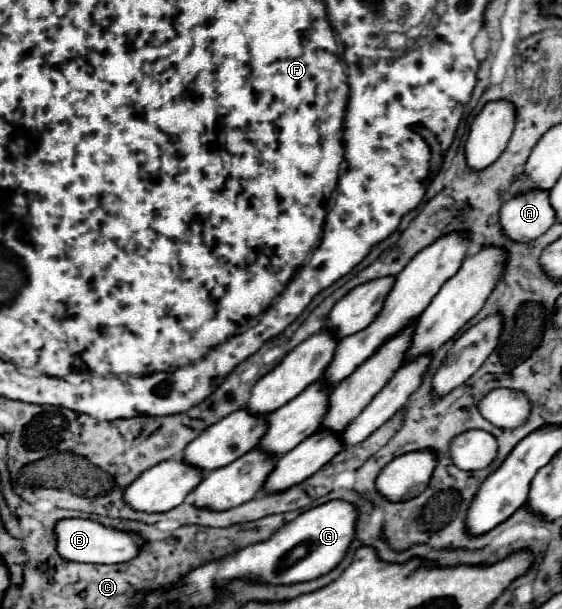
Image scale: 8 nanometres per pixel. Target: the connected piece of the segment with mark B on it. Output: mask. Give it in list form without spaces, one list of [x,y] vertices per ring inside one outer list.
[[[62,519],[56,525],[56,533],[58,553],[62,555],[62,559],[78,563],[126,563],[140,553],[142,545],[146,545],[146,541],[138,533],[112,529],[92,519]]]

